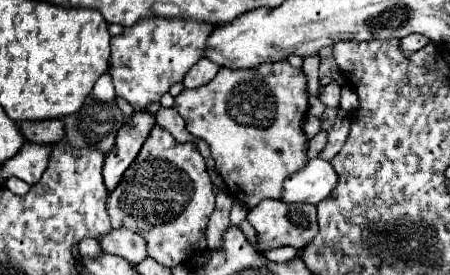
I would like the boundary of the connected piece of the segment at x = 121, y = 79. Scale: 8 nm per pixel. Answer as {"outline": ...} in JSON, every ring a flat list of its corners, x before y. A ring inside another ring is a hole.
{"outline":[[151,17,149,21,139,21,133,29,123,29,121,35,111,39,111,69,109,75,113,77,115,93,131,103,135,111,143,111,149,103,159,101,173,83,183,81,185,73,201,59,205,49,205,37,213,31,213,25,205,25,199,21,173,21,163,17]]}

